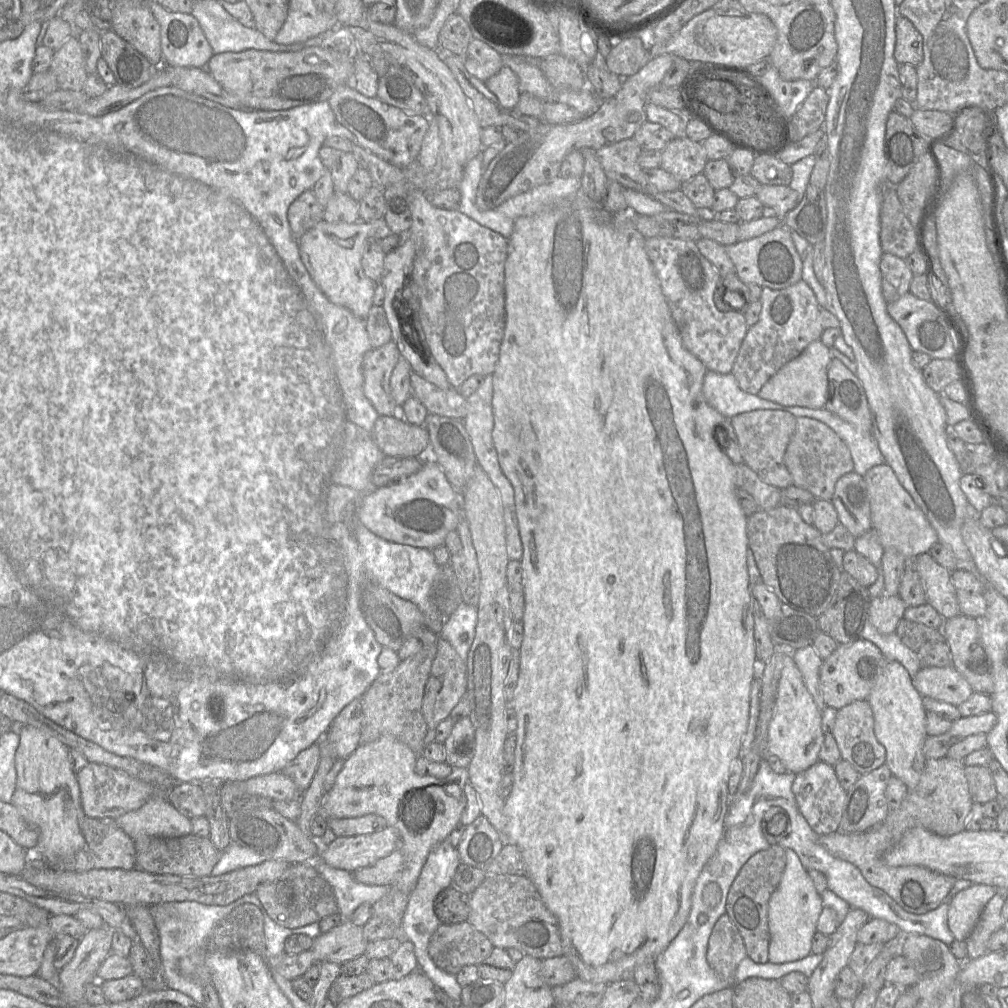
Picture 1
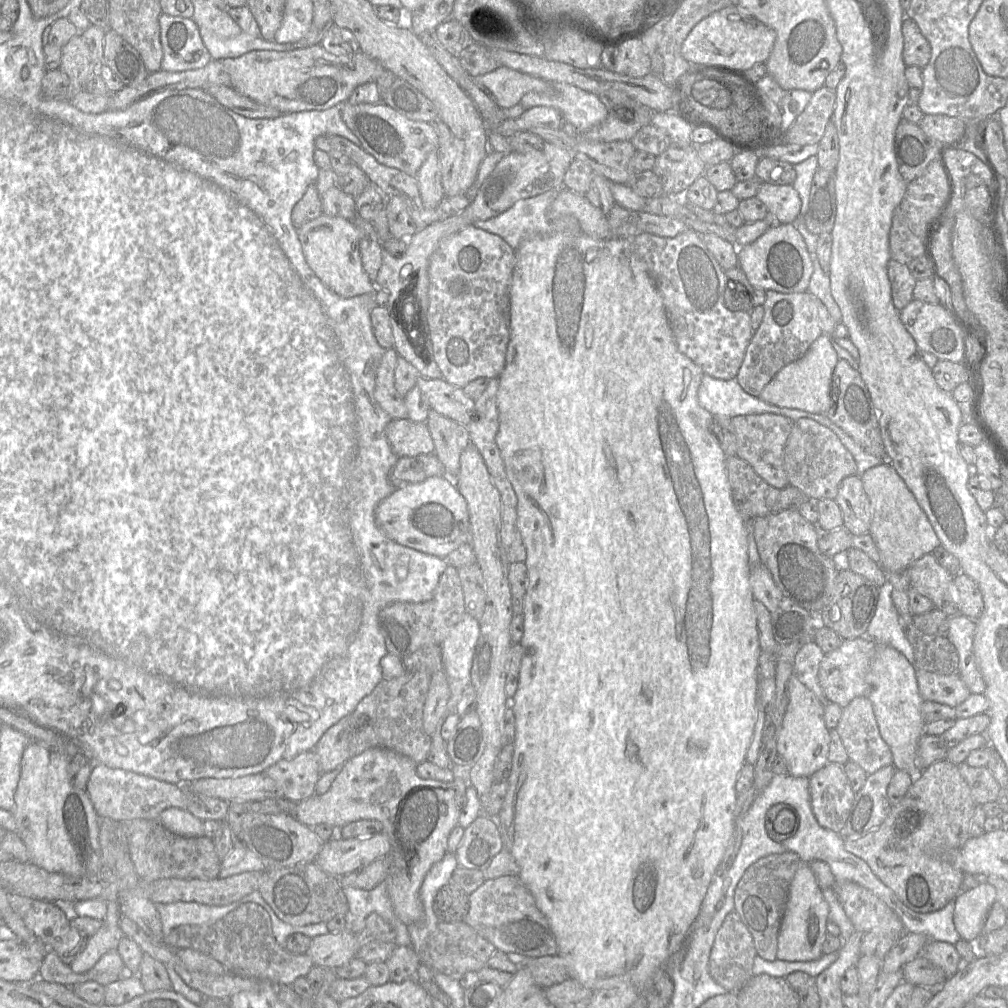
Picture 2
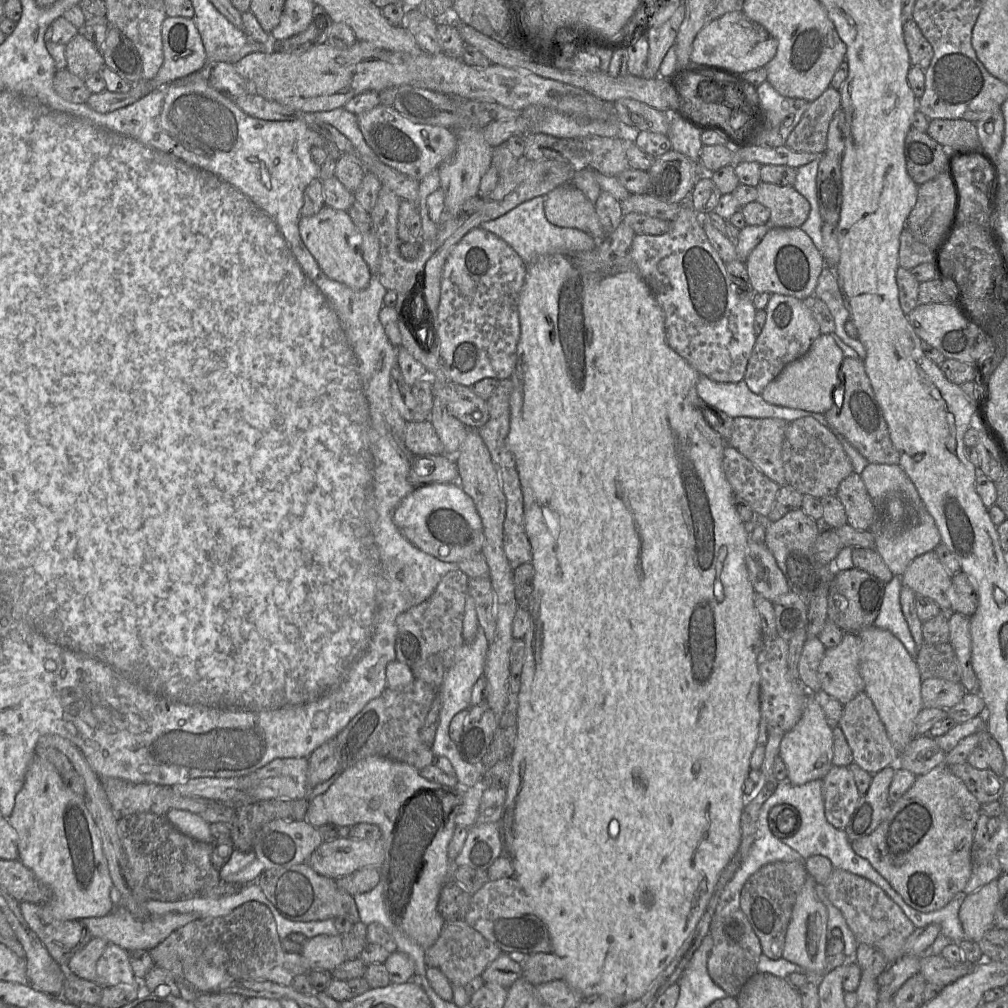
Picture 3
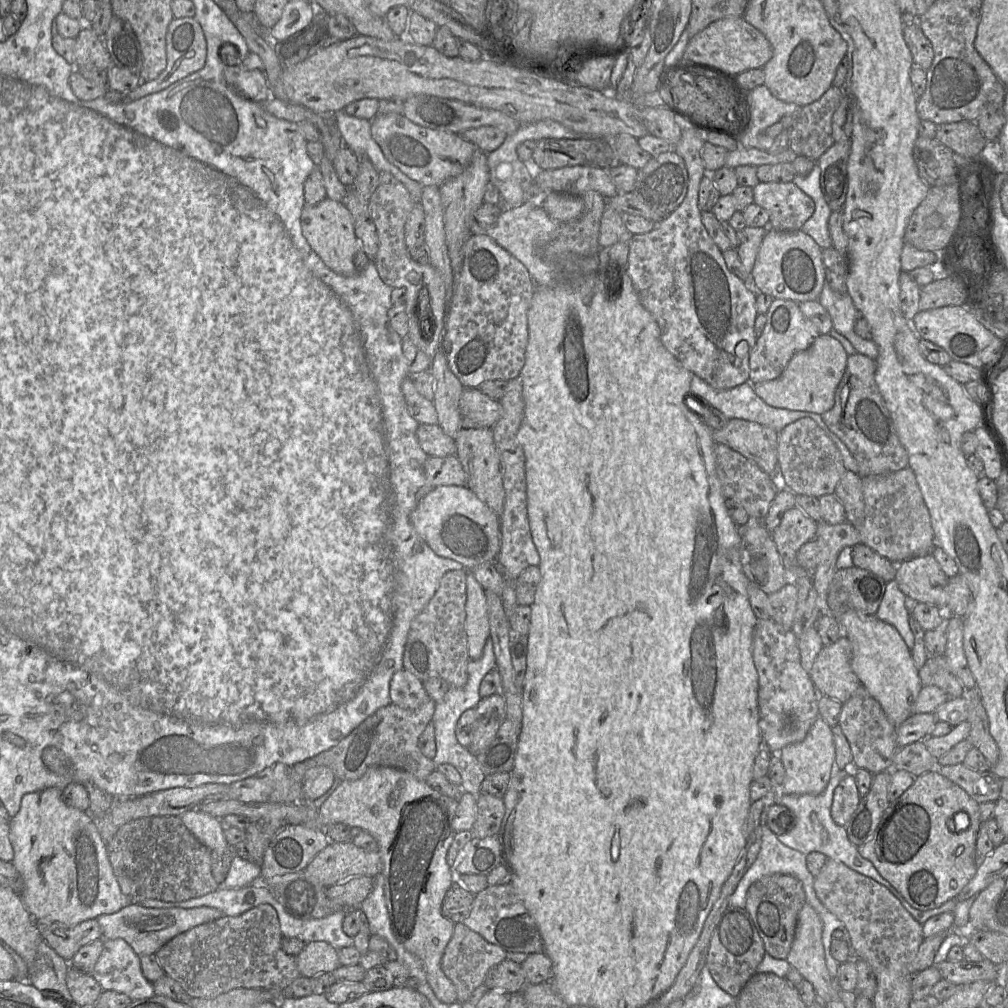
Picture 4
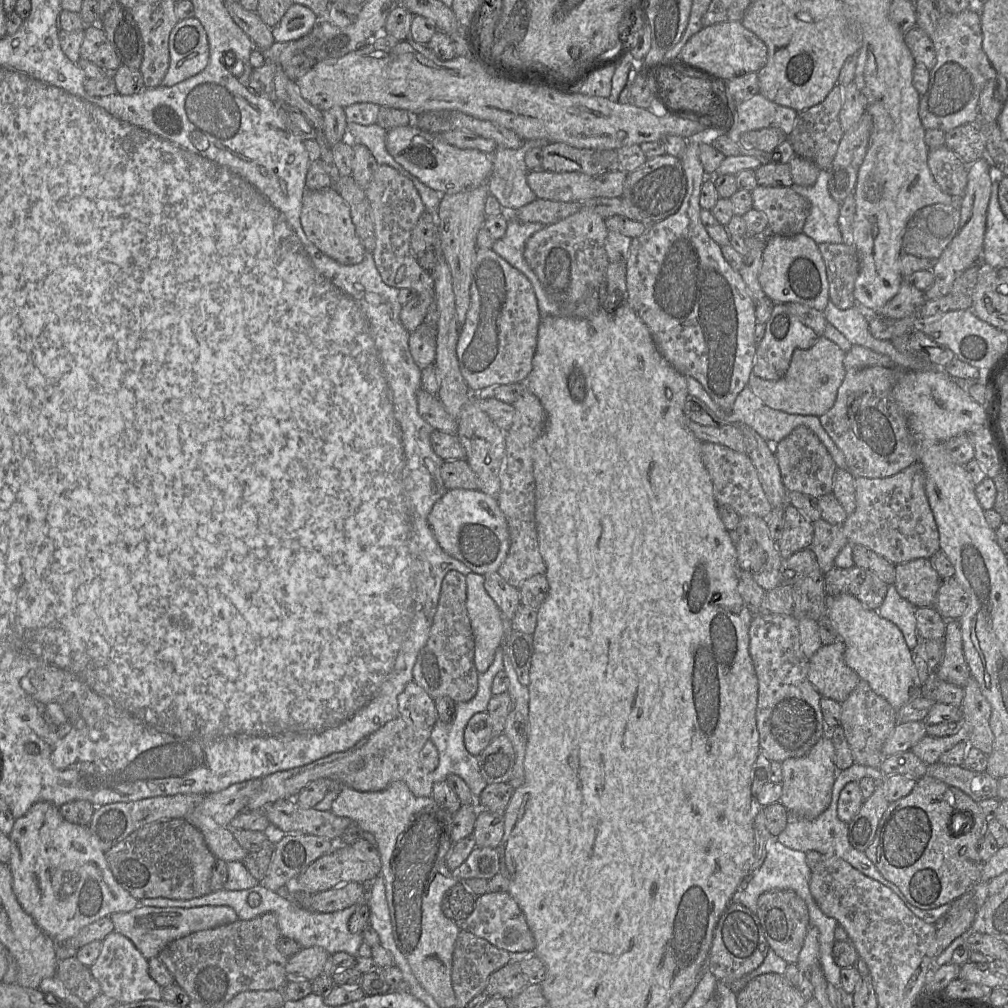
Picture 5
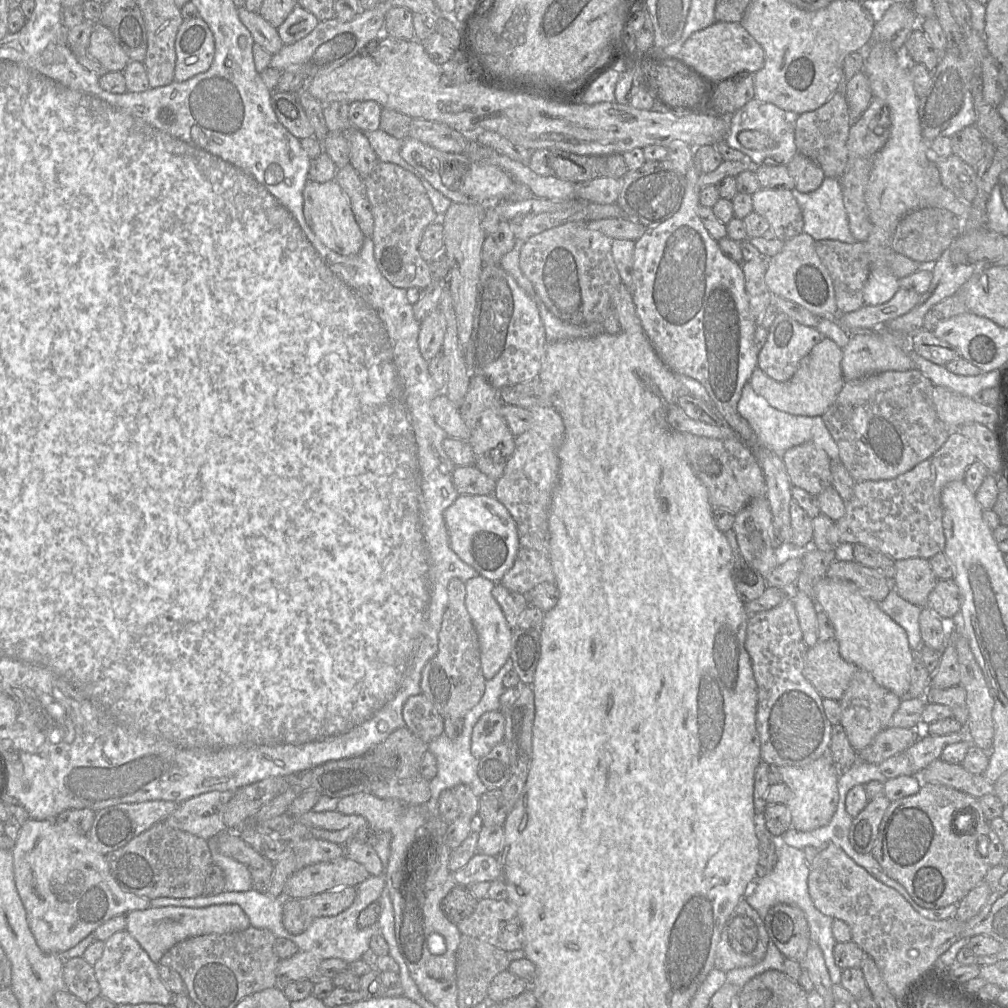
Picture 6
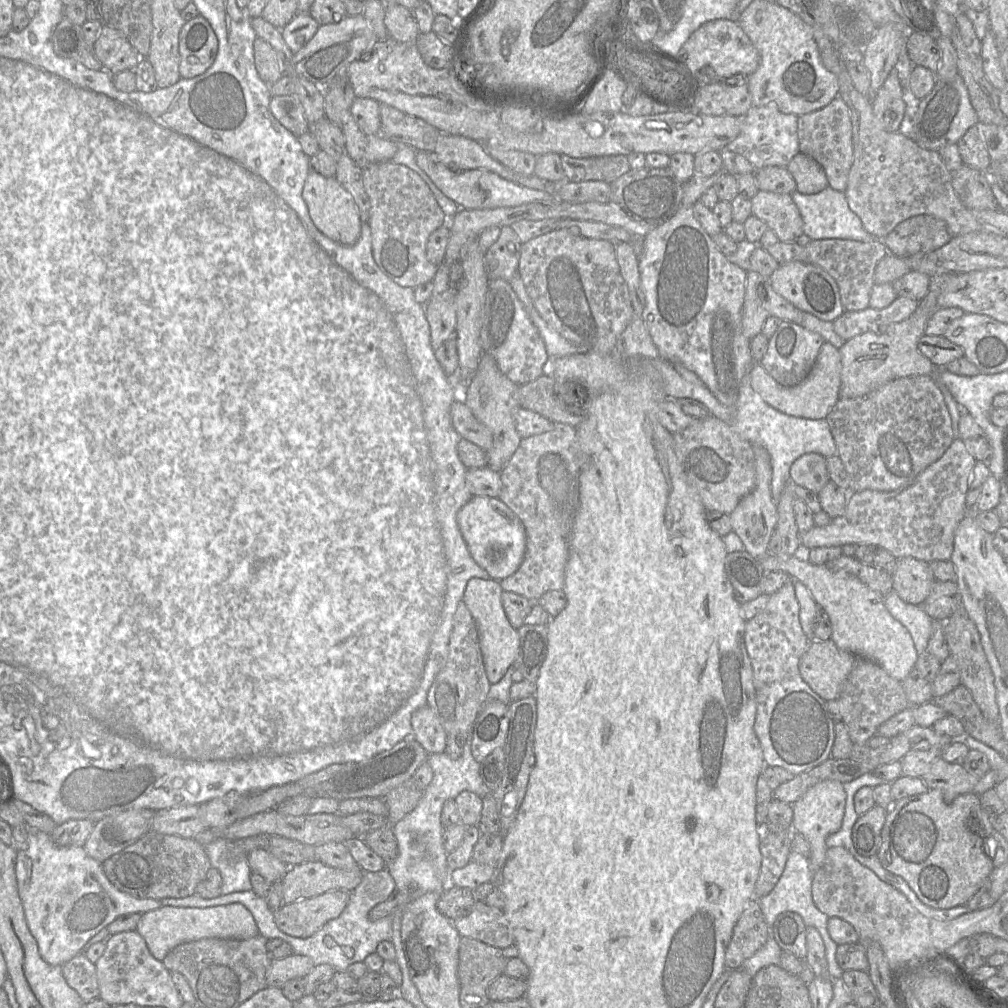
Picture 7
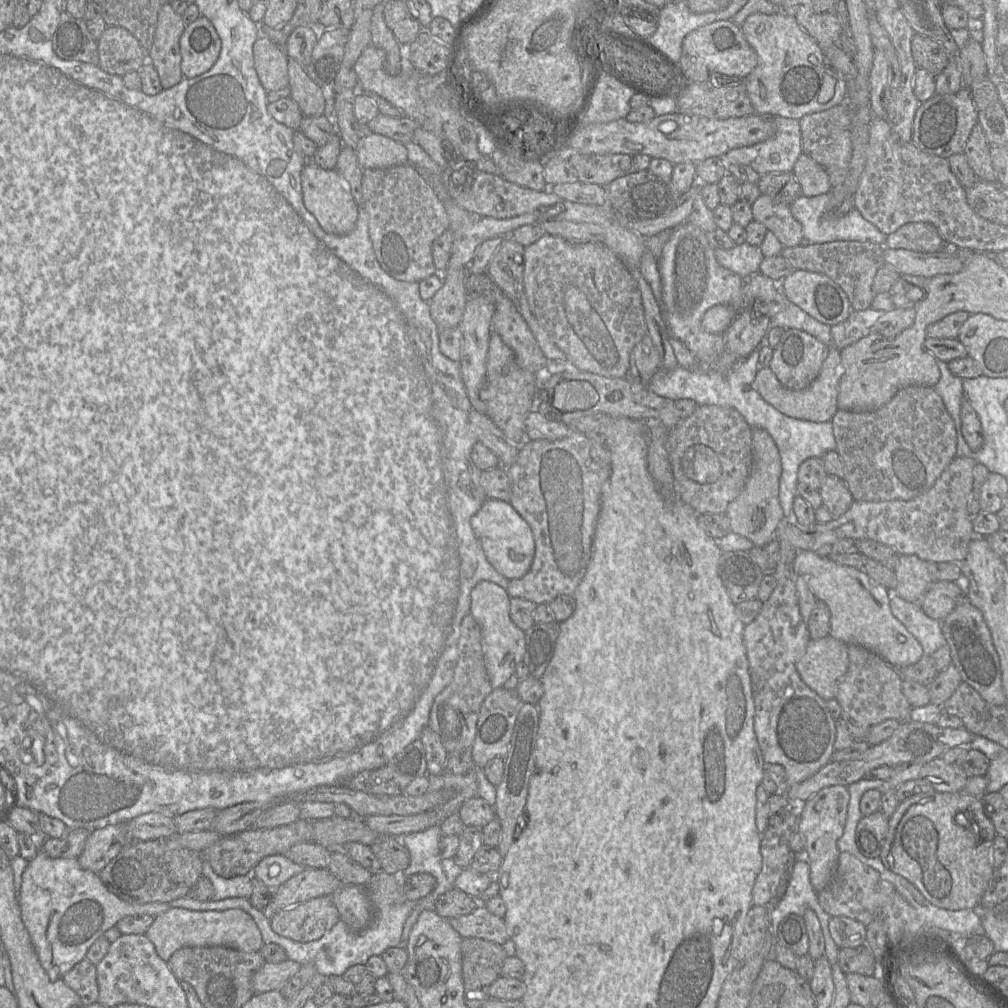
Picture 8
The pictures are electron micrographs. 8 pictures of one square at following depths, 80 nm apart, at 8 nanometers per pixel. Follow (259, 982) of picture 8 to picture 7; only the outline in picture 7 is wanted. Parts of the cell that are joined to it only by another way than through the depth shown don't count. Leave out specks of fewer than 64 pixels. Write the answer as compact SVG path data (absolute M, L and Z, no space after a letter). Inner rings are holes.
M292 954L283 959L273 959L266 975L267 987L282 988L292 979L306 977L315 966L313 960L304 955Z

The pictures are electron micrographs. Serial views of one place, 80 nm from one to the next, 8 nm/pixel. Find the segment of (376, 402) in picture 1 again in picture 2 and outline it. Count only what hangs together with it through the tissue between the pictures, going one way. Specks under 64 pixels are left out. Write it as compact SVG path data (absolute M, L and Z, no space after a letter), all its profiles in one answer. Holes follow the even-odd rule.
M387 349L381 357L377 373L374 396L381 408L393 419L408 419L405 397L395 388L395 369L398 354Z

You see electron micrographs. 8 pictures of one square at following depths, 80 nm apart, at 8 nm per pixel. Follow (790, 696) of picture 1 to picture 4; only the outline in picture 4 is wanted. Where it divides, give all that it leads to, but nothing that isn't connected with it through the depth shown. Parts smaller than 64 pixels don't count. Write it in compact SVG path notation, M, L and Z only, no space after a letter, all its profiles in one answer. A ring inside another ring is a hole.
M818 717L801 742L785 746L778 755L785 769L785 778L781 787L775 788L779 788L784 794L821 794L836 769L832 727L823 718Z

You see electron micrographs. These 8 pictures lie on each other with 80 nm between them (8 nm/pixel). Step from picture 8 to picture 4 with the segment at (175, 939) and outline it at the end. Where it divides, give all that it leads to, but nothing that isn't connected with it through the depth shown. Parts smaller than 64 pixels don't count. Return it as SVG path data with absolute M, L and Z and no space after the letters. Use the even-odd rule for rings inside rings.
M139 903L129 904L113 914L104 914L96 918L102 939L125 940L138 956L155 955L156 952L175 936L201 924L212 922L223 917L224 914L211 907L196 908L145 908Z

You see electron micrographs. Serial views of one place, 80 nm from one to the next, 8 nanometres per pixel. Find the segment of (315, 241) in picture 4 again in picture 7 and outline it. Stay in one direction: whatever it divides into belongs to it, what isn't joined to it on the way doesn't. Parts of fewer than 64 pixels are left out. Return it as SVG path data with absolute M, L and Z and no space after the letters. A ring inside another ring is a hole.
M310 170L302 191L309 215L316 228L332 241L352 246L359 239L361 220L358 208L352 195L344 189L335 177L324 177Z

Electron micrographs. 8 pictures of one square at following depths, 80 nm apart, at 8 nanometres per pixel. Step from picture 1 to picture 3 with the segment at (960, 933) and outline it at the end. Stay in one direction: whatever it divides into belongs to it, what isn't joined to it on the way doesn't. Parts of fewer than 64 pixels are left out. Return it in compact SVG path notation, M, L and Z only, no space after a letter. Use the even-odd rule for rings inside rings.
M993 880L965 896L958 916L966 938L978 943L994 927L998 892L997 880Z

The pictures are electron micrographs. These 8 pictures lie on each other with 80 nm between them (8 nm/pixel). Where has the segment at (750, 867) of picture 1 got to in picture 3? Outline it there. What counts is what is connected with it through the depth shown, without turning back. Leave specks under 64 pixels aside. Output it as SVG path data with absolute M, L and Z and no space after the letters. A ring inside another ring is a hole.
M776 861L762 866L743 885L739 909L745 914L757 935L762 954L772 960L782 958L792 909L805 882L807 873L804 861Z

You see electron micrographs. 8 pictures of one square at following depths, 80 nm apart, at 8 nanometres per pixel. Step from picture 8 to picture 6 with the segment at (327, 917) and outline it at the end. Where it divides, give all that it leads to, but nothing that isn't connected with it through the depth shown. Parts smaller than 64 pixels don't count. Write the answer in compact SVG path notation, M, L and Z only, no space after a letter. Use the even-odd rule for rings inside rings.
M346 886L306 898L286 899L283 904L283 925L288 932L301 934L315 918L336 916L348 909L356 894L356 887Z

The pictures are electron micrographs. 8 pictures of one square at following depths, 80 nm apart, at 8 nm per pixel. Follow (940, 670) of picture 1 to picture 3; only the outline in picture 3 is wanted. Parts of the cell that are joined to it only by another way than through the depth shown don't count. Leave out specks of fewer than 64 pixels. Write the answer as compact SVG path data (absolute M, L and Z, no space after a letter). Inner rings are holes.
M928 678L923 679L921 683L921 698L925 708L952 708L963 699L966 693L961 682Z

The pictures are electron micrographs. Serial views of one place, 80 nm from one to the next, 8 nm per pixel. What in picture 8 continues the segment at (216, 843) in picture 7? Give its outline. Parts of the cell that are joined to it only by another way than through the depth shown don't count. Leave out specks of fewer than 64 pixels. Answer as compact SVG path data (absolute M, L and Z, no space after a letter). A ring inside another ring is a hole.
M203 860L202 876L206 876L212 883L214 895L211 900L240 897L248 898L252 894L252 875L239 875L231 878L219 876L210 864Z

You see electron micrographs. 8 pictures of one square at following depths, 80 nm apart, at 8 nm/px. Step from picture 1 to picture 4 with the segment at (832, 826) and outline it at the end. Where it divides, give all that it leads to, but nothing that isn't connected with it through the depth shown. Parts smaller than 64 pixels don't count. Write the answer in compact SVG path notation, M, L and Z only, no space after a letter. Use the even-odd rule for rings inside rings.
M854 772L845 776L833 793L831 817L839 826L846 826L858 808L861 797L856 785Z

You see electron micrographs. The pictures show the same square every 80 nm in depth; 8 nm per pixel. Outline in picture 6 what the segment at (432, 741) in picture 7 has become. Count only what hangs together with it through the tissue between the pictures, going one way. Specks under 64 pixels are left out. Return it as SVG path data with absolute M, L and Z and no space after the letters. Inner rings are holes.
M423 693L406 700L402 715L406 727L426 743L444 733L444 719Z

